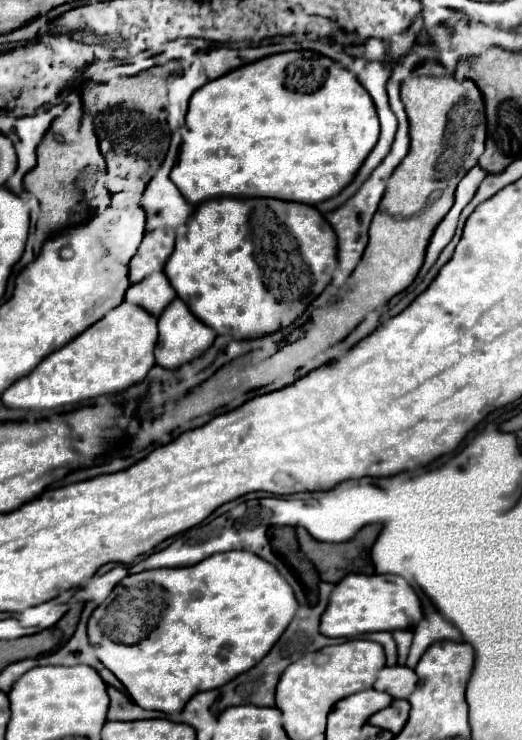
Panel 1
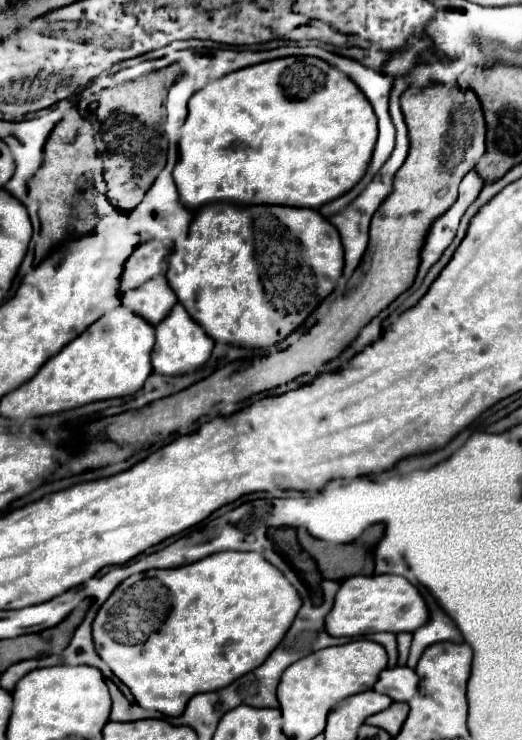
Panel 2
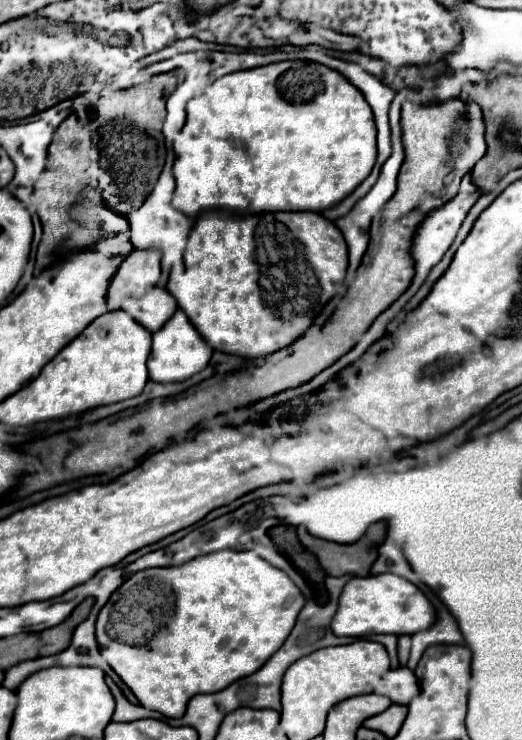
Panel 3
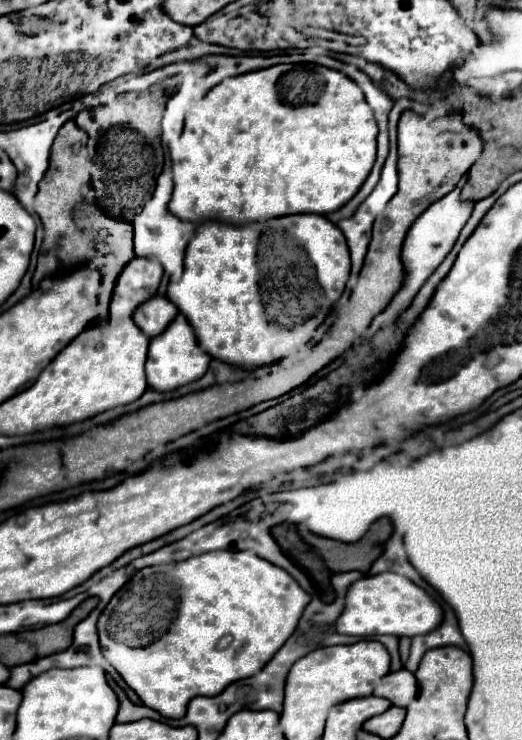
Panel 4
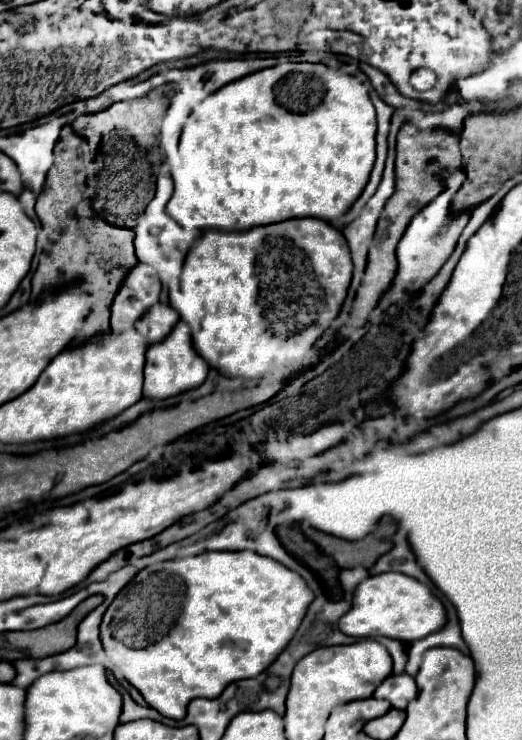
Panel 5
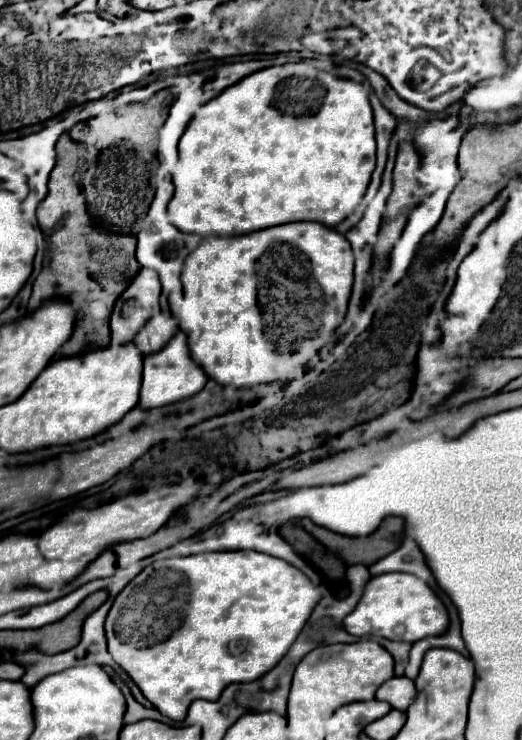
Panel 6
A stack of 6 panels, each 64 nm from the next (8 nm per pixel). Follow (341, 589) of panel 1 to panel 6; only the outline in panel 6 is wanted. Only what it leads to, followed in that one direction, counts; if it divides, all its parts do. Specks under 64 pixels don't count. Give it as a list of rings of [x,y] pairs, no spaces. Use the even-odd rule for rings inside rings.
[[[380,574],[368,580],[358,606],[344,618],[344,630],[352,636],[382,636],[388,640],[418,642],[426,636],[444,634],[448,628],[448,612],[440,598],[428,588],[426,582],[414,574]],[[396,636],[422,636],[422,638],[396,638]]]

